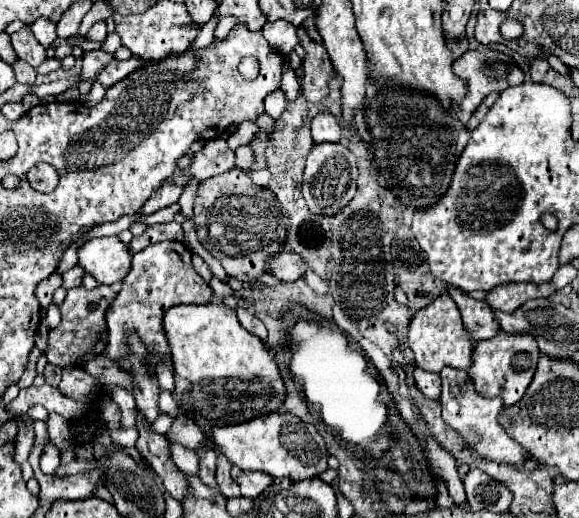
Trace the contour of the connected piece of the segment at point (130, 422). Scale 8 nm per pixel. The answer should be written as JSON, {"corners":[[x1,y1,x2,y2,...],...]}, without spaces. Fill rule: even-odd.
{"corners":[[102,385,106,394,114,400,121,411,121,427,123,429,132,428,136,424,137,412,135,410,136,403,133,395,125,388,116,385]]}

